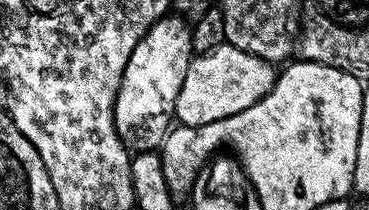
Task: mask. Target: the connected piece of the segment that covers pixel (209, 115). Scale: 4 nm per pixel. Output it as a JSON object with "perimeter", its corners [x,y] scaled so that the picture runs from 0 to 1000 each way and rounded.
{"perimeter":[[[607,200],[564,248],[520,262],[512,314],[501,333],[501,390],[491,390],[491,448],[480,448],[472,567],[499,610],[542,610],[566,581],[588,581],[599,562],[621,562],[631,543],[653,543],[653,524],[675,524],[686,486],[745,405],[751,324],[732,286],[710,286],[642,219]]]}

